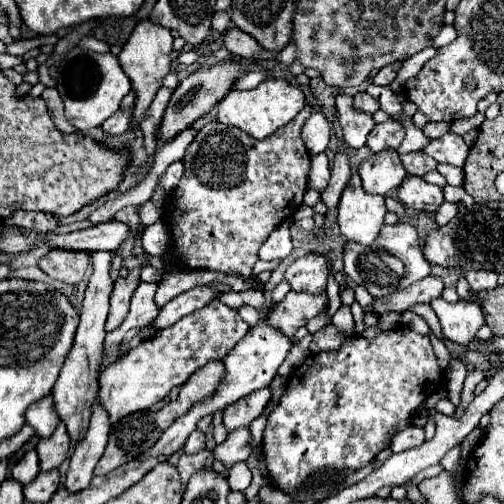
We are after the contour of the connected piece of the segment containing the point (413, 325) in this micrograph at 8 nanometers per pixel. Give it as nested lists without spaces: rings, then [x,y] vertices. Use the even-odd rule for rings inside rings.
[[[407,310],[402,314],[402,324],[404,324],[406,328],[418,332],[418,334],[424,334],[424,336],[430,334],[430,326],[428,326],[428,322],[426,322],[420,314],[416,314],[414,310]]]

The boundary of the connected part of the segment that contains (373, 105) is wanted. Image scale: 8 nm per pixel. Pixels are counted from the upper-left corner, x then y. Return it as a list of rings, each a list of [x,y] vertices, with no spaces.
[[[358,92],[358,94],[356,94],[356,98],[354,98],[354,106],[356,106],[356,108],[362,108],[364,112],[370,112],[370,114],[374,114],[376,110],[380,110],[378,100],[372,98],[372,96],[366,94],[366,92]]]

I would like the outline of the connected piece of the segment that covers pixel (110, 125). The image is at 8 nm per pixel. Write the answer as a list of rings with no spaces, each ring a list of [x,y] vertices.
[[[132,108],[116,112],[114,116],[110,116],[110,120],[106,120],[102,124],[102,128],[108,134],[122,134],[122,132],[126,132],[130,128],[130,122],[132,122]]]

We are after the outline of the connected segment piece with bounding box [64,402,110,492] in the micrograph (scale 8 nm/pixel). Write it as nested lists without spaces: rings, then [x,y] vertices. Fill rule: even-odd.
[[[96,402],[92,408],[92,418],[86,428],[86,434],[76,444],[76,450],[70,458],[70,468],[66,472],[66,482],[64,482],[64,488],[68,492],[82,492],[90,484],[90,480],[94,476],[94,466],[98,464],[100,456],[104,454],[108,432],[110,432],[108,414]]]

